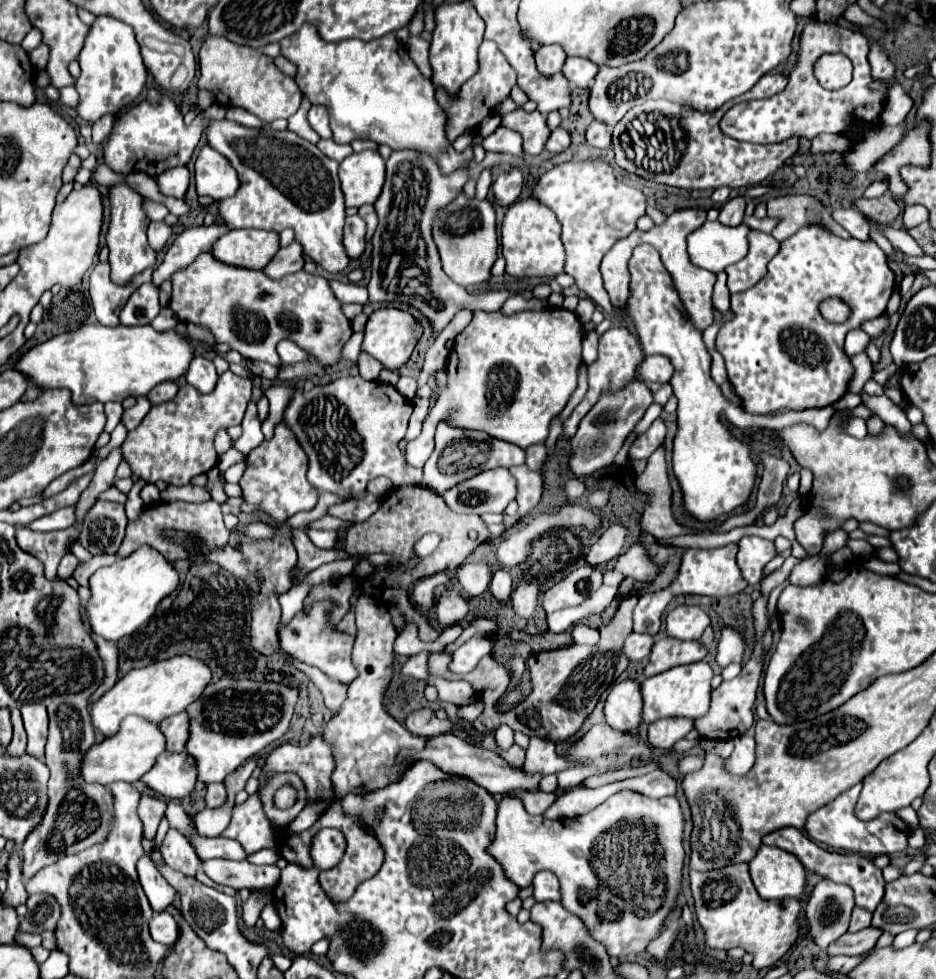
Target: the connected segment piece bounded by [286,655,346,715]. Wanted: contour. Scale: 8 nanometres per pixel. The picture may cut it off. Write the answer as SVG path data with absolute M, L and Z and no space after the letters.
M286 655L286 657L292 661L294 667L298 667L300 671L304 671L304 673L310 677L310 681L322 691L324 703L326 703L328 711L330 711L332 715L336 715L338 707L340 707L342 701L346 699L346 685L342 685L342 683L338 683L338 681L326 677L322 671L318 671L318 669L314 669L314 667L308 667L308 665L304 665L304 663L296 661L296 659L292 659L290 655Z

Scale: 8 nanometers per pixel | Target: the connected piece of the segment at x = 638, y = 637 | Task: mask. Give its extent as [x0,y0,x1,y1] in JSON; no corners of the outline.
[624,633,654,661]

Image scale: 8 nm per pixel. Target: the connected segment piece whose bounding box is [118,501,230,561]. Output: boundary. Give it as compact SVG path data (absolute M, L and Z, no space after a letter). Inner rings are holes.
M208 501L208 503L154 503L150 507L144 509L144 513L140 515L140 521L138 521L138 527L136 523L128 523L126 527L126 537L118 549L118 555L120 557L126 557L130 555L134 549L142 547L144 543L158 549L168 561L176 561L176 559L186 559L188 553L182 549L182 547L176 547L172 543L168 543L166 539L162 539L162 529L182 529L182 531L192 531L192 533L198 533L208 547L222 547L222 543L226 545L228 541L228 535L230 531L224 527L224 521L222 521L222 511L220 511L220 505L216 501Z

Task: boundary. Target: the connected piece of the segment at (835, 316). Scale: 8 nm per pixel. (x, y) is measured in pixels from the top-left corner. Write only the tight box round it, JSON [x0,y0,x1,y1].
[820,299,850,323]

